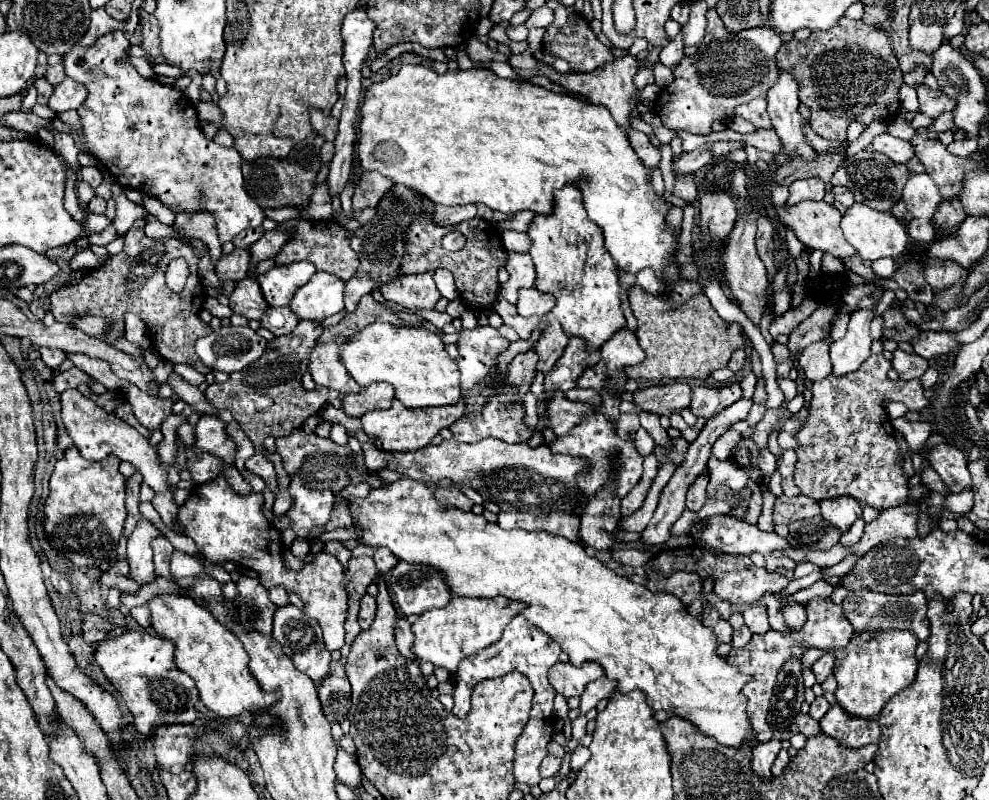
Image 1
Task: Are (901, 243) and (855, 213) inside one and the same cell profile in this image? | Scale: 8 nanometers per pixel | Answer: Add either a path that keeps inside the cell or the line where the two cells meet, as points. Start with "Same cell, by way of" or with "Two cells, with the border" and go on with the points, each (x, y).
Same cell, by way of (897, 234)

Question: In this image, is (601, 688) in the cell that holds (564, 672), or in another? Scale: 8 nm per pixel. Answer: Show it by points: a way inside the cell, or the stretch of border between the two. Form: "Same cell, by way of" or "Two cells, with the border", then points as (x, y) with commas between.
Two cells, with the border (580, 696), (583, 694), (585, 687), (589, 683), (591, 683), (591, 681), (596, 681), (597, 679), (600, 679), (604, 676)

